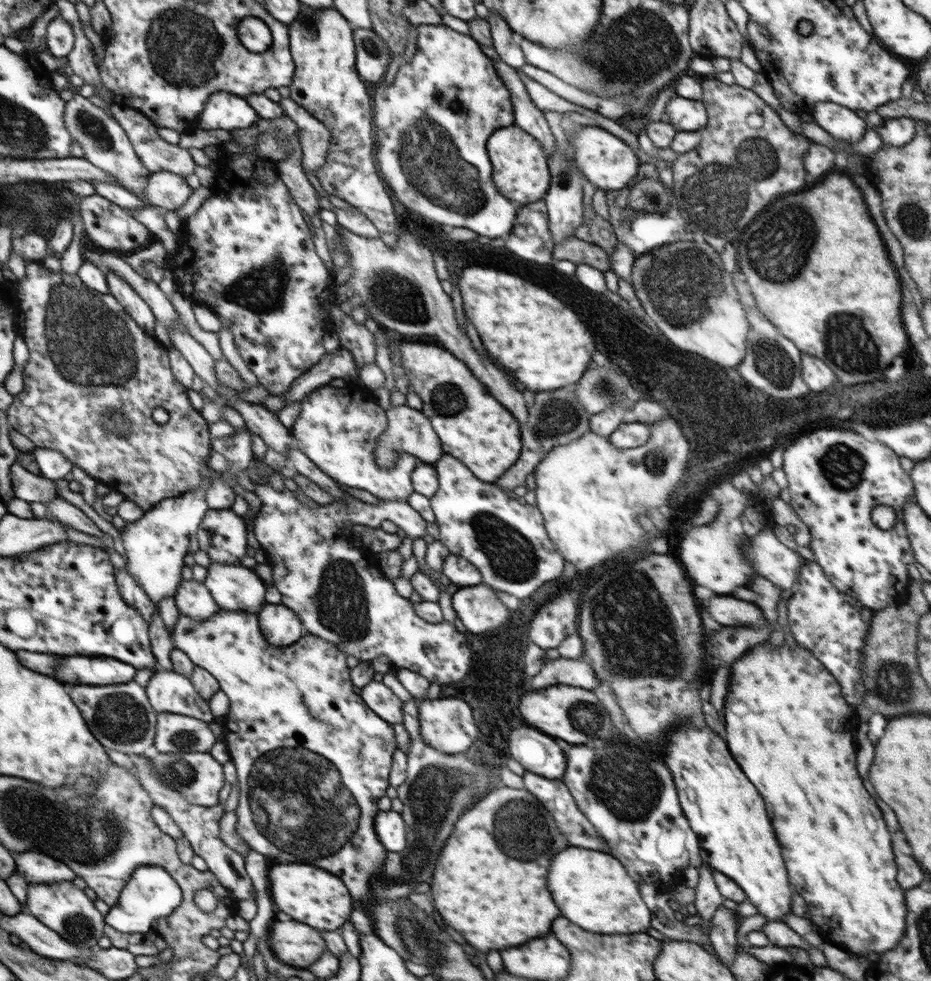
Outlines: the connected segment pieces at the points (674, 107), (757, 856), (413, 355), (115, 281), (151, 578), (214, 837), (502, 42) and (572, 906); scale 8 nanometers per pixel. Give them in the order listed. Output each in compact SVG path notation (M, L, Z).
M676 95L667 102L665 113L677 131L700 131L708 124L708 113L702 101Z
M688 725L669 733L666 754L661 759L673 776L684 817L701 842L699 845L703 862L734 880L759 910L758 914L765 916L768 921L783 921L784 916L792 913L791 896L794 888L790 884L787 868L780 856L779 842L770 818L766 816L766 808L758 790L750 784L740 766L734 762L726 748L726 742L707 725L702 728Z
M405 338L401 343L396 344L396 349L401 356L402 368L406 371L411 388L422 399L421 411L427 416L439 436L443 452L464 462L478 480L495 483L518 460L522 450L518 422L514 420L514 416L496 398L488 396L486 388L480 384L468 365L463 360L458 360L447 349L430 343L414 342L410 338Z
M110 271L107 274L107 284L110 286L109 293L120 301L120 304L149 336L155 338L154 324L156 324L157 318L148 303L126 281L122 280L122 277L118 277Z
M210 467L203 470L203 484L196 490L171 499L164 499L150 507L143 516L122 527L120 538L126 552L127 573L141 586L143 592L154 604L159 604L167 596L174 596L180 586L186 554L199 550L197 530L209 509L205 501L208 487L216 471Z
M132 755L131 759L135 762L135 767L137 768L136 773L139 774L138 780L140 780L140 784L151 795L154 806L164 808L166 813L170 814L170 818L172 818L175 824L178 824L184 836L190 842L194 854L201 856L206 861L209 871L216 875L218 884L228 890L231 901L235 903L239 899L254 899L252 896L252 891L254 890L253 882L245 870L243 856L239 852L232 850L229 846L226 846L220 836L219 823L222 817L224 817L224 814L226 814L224 804L218 803L217 806L212 807L192 804L159 778L159 774L153 770L153 766L148 758L143 755Z
M490 12L487 21L491 27L491 37L493 40L492 52L508 66L520 70L527 62L523 50L521 49L520 37L515 33L508 23L505 23L500 14Z
M570 846L562 850L558 856L552 858L550 872L548 872L548 890L560 914L566 916L570 922L578 924L588 932L598 934L634 934L646 933L651 928L651 912L639 891L639 885L627 873L627 868L611 853L597 850L586 850L578 846Z

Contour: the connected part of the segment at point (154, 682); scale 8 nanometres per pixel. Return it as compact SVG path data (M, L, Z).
M156 670L146 686L146 692L157 714L170 712L208 724L214 721L209 702L196 692L189 677L173 671Z

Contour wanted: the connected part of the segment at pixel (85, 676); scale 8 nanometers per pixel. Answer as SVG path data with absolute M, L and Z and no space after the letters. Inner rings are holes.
M62 656L56 672L58 680L89 686L111 686L131 683L138 669L109 656Z

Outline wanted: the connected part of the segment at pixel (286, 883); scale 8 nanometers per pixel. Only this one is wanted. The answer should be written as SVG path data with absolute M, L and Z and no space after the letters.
M278 864L271 866L269 872L272 900L278 910L292 916L292 920L304 922L316 930L336 930L350 918L352 898L342 880L330 872L306 864Z

